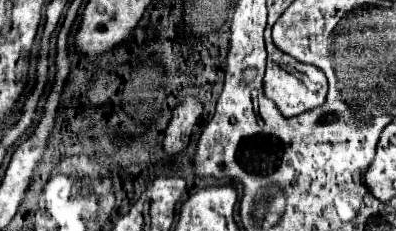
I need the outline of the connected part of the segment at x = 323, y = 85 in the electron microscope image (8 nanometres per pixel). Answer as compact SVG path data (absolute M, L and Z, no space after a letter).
M270 31L266 33L266 39L268 39L266 41L268 63L266 63L266 73L264 73L264 93L266 93L266 97L270 97L270 101L274 101L274 105L280 109L280 113L288 119L322 105L326 101L326 93L328 93L328 81L326 81L324 73L314 65L306 65L306 63L296 61L290 55L284 55L272 43Z

